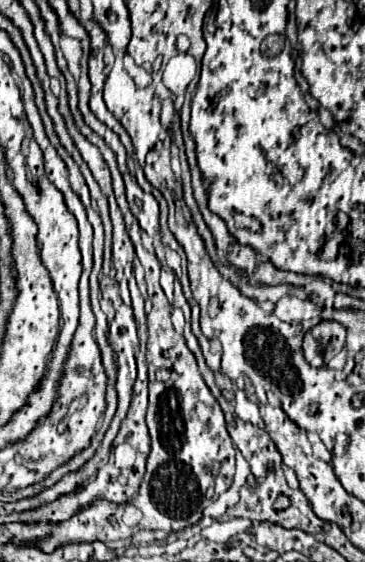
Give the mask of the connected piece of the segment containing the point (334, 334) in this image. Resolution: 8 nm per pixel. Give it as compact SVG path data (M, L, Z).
M321 321L309 329L303 337L303 353L309 365L323 367L327 365L345 345L345 327L337 321Z

